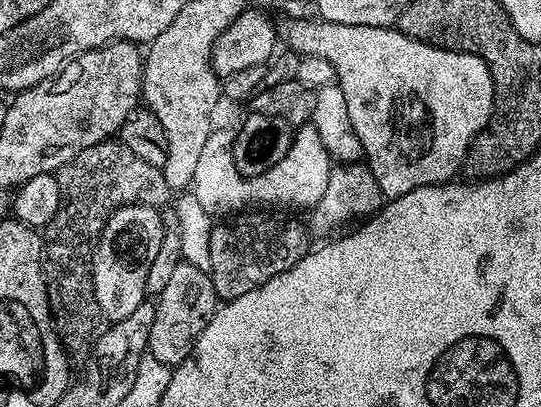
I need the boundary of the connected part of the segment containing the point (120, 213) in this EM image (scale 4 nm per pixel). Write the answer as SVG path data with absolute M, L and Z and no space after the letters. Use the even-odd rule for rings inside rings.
M120 205L107 219L101 237L97 240L97 250L93 252L93 290L101 312L110 322L127 319L127 315L131 315L131 311L135 311L135 307L147 299L147 271L151 271L151 263L159 252L159 243L163 243L167 228L166 222L161 222L157 213L160 212L151 205Z

